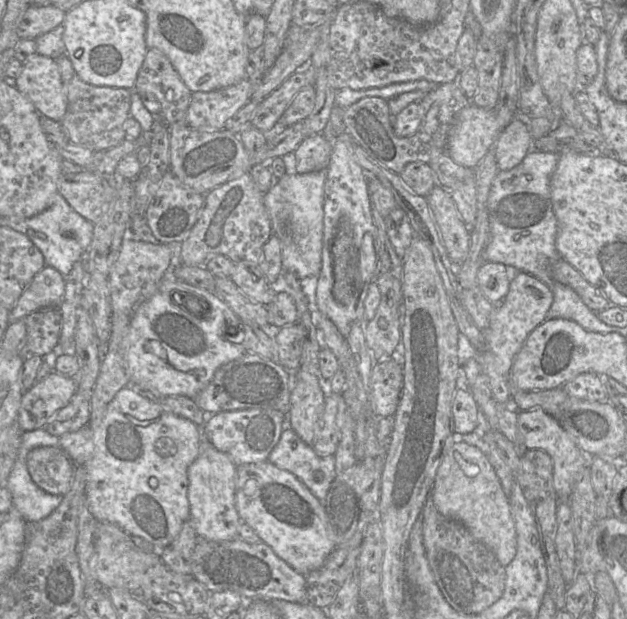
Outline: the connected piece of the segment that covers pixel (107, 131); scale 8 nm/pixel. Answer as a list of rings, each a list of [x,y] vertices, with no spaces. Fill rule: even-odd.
[[[67,54],[55,60],[67,95],[67,109],[61,123],[68,141],[94,152],[119,145],[126,138],[124,123],[130,116],[132,90],[86,83],[79,78]]]

